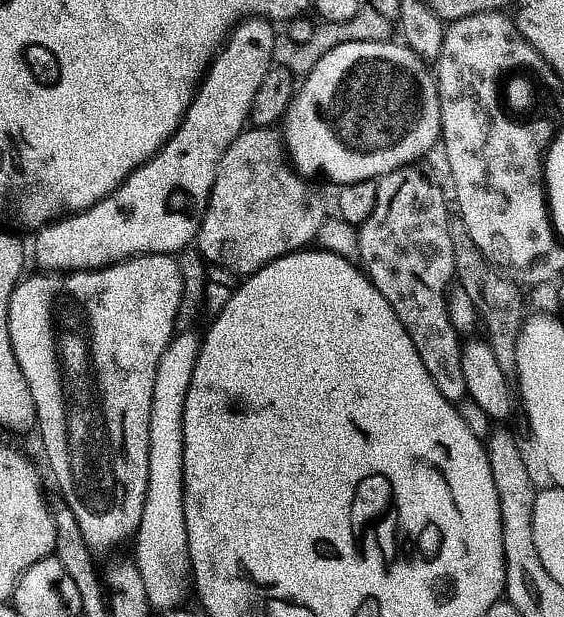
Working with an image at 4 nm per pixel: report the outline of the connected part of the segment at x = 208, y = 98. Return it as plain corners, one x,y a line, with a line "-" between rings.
246,19
231,32
201,82
197,97
190,104
182,125
166,146
147,165
139,167
111,197
104,198
91,209
52,223
37,234
38,242
32,245
32,253
38,256
38,265
42,268
39,270
50,275
93,271
132,261
136,257
178,255
197,242
202,215
210,204
210,193
214,189
222,160
247,128
257,92
275,68
273,49
277,36
274,29
275,26
265,19

